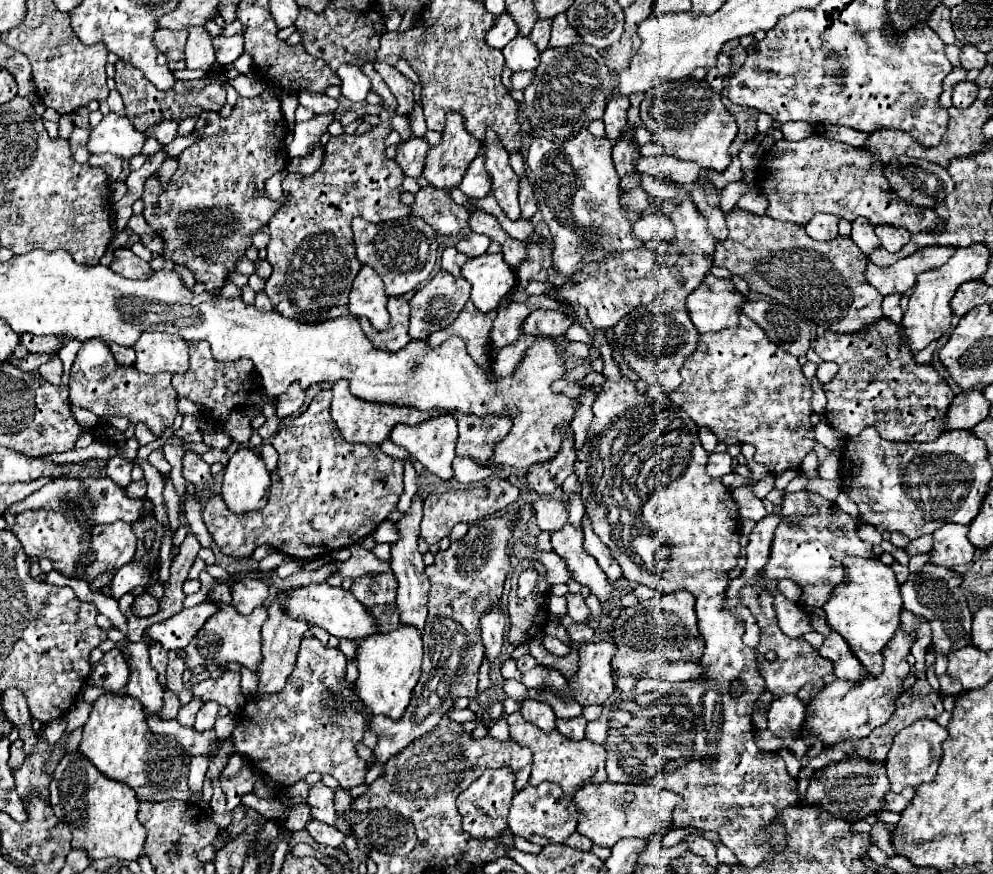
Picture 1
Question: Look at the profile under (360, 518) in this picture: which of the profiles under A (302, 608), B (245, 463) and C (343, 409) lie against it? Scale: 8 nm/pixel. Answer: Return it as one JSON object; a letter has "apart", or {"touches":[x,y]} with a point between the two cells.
{"A":"apart","B":{"touches":[248,511]},"C":{"touches":[339,430]}}

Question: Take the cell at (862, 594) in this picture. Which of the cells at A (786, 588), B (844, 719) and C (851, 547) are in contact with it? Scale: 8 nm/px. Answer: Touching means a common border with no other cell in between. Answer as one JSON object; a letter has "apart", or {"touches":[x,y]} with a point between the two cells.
{"A":"apart","B":{"touches":[882,657]},"C":{"touches":[845,574]}}

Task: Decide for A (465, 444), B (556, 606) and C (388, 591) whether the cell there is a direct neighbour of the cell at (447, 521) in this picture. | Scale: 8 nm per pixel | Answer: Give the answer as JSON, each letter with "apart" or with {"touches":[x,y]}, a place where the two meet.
{"A":"apart","B":"apart","C":"apart"}

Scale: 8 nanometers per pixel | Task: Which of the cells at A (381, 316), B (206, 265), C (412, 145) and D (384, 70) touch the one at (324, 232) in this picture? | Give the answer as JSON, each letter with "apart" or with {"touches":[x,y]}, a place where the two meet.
{"A":{"touches":[350,290]},"B":{"touches":[275,212]},"C":{"touches":[400,166]},"D":{"touches":[387,87]}}

